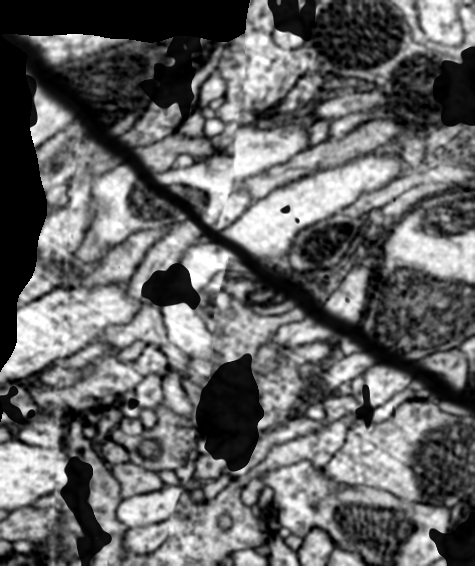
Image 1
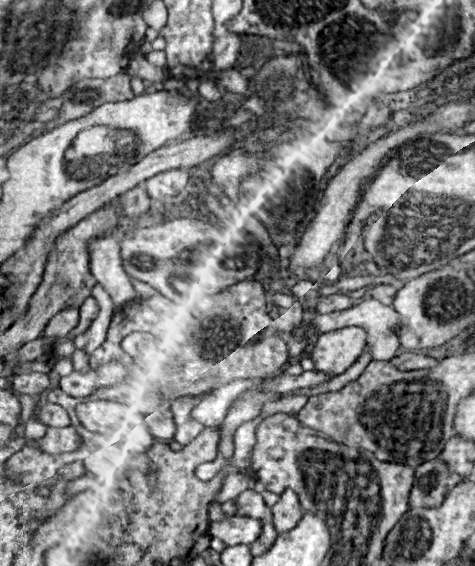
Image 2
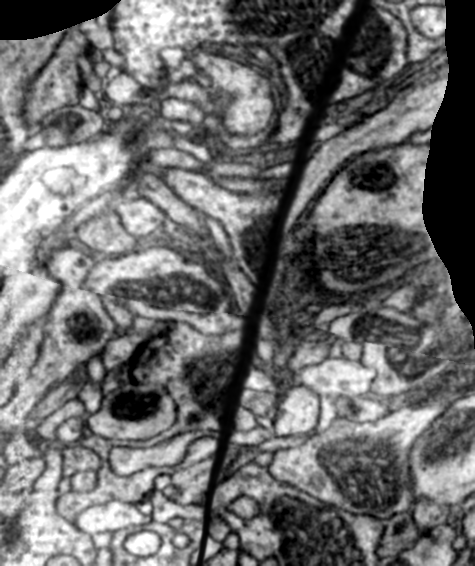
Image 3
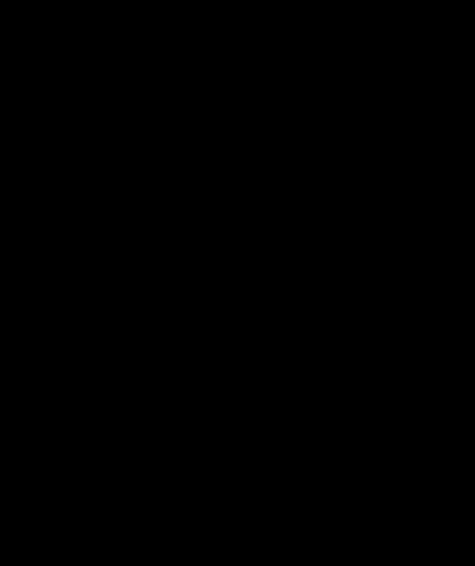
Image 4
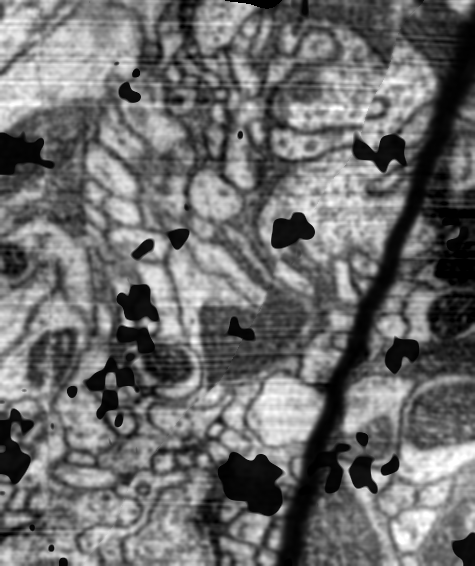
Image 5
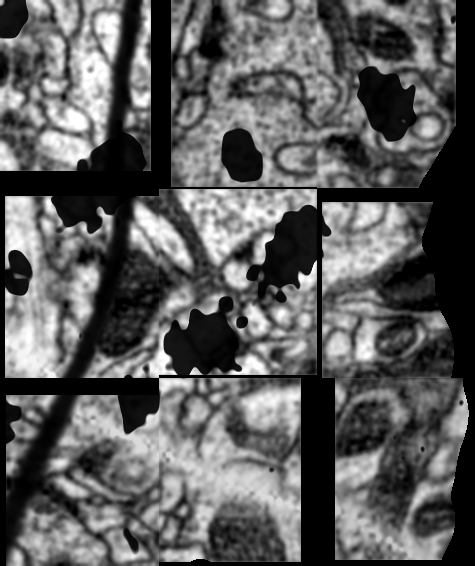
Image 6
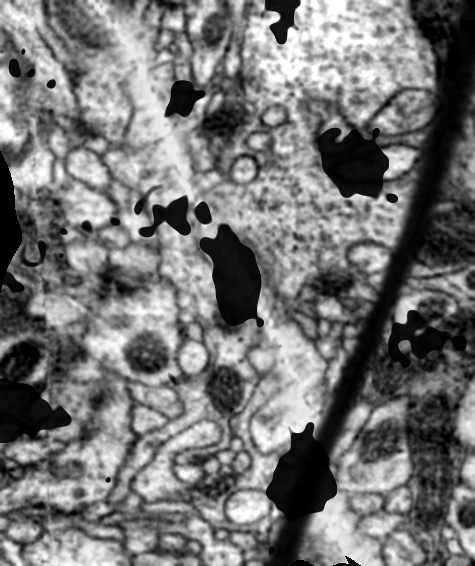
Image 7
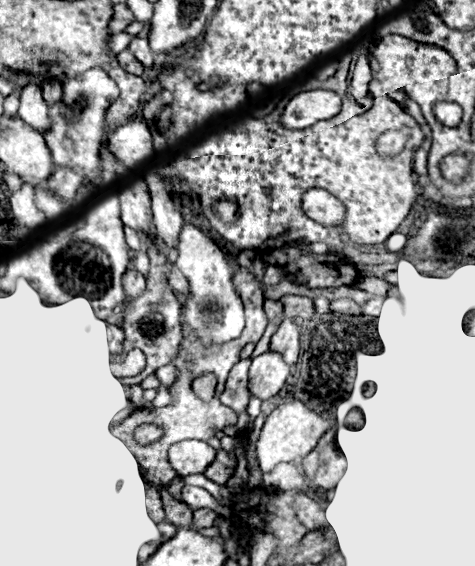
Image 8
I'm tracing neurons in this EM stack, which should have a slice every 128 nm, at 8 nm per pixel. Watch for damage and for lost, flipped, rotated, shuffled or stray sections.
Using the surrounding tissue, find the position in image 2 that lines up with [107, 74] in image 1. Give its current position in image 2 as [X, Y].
[62, 1]

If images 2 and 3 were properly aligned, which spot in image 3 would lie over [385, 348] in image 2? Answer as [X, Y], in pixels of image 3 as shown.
[350, 397]

